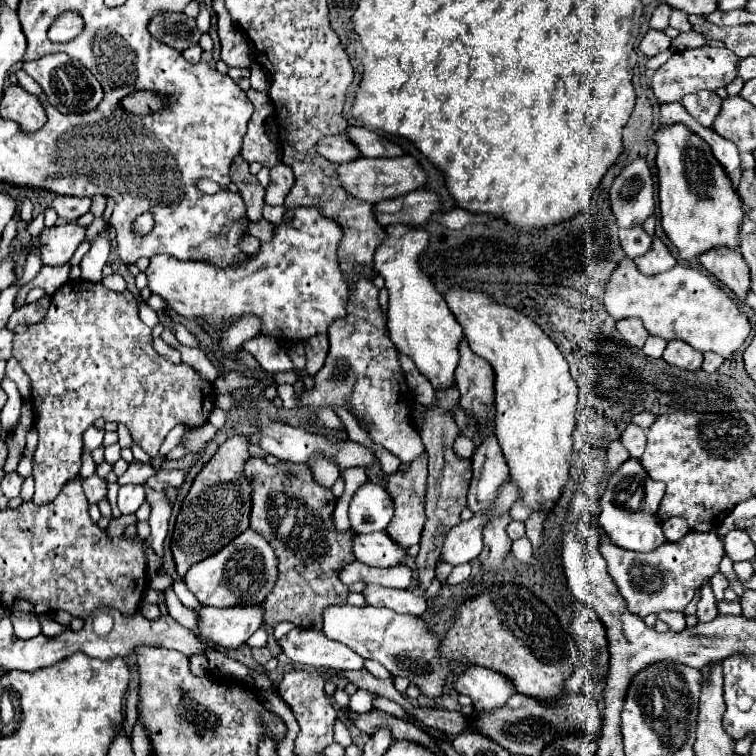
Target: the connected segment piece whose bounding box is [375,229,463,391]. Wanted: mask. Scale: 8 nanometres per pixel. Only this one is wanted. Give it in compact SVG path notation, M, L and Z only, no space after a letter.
M411 229L401 239L385 239L375 253L375 271L385 277L385 287L389 289L387 327L395 349L413 359L415 367L429 379L435 391L447 391L455 385L455 367L459 363L457 347L463 339L463 329L445 299L421 271L419 255L423 249L427 249L427 233L423 229Z

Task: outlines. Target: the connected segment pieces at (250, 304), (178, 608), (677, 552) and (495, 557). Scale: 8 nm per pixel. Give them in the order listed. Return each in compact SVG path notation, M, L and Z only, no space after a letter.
M297 207L291 209L291 215L285 217L281 225L275 227L275 237L271 243L263 243L257 255L251 255L243 265L217 269L201 261L179 261L171 255L155 255L147 267L147 279L151 293L163 297L163 301L175 309L179 315L191 319L209 319L209 321L237 321L241 315L257 315L263 319L261 335L275 337L281 341L307 341L313 335L327 333L327 327L345 315L345 303L351 295L347 281L339 269L337 247L341 239L341 227L325 219L315 207Z
M171 587L164 591L166 605L169 607L169 615L171 615L177 623L181 623L183 627L187 627L187 629L195 631L195 629L197 629L197 623L195 623L193 611L191 611L191 609L187 609L187 607L177 599L177 596Z
M690 530L685 536L677 542L663 543L651 553L625 551L611 545L609 537L603 537L601 555L607 561L607 571L633 615L643 619L651 613L657 615L661 611L683 611L701 583L719 571L725 551L717 533Z
M503 513L483 527L483 551L479 555L479 561L487 571L499 571L499 565L505 561L505 555L511 549L511 539L505 533L509 521L509 513Z

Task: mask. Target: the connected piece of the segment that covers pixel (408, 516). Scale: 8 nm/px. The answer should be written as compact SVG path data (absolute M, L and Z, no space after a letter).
M427 451L423 453L423 459L417 459L407 471L397 471L393 475L385 475L385 489L393 499L395 515L391 523L387 525L387 535L395 539L395 543L409 547L419 543L423 525L425 525L425 483L427 483Z

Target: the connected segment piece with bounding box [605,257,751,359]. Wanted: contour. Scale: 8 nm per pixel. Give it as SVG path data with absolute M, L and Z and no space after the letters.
M623 259L611 275L605 291L605 311L615 319L639 317L643 327L663 339L681 339L701 353L713 351L723 359L737 351L751 333L749 317L739 305L717 287L717 283L699 269L675 265L673 269L647 277L631 259Z

